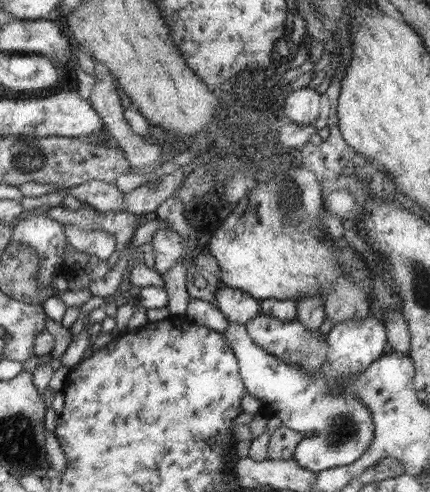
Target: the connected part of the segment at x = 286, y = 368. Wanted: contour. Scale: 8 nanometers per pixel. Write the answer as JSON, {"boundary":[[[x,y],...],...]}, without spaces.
{"boundary":[[[374,315],[346,319],[336,323],[326,334],[328,354],[317,373],[307,373],[300,366],[290,366],[269,351],[258,347],[247,333],[246,325],[230,322],[224,333],[230,349],[238,359],[246,393],[262,402],[262,412],[278,417],[282,426],[292,428],[303,437],[294,450],[293,459],[312,473],[350,465],[358,461],[374,439],[370,409],[352,394],[334,394],[336,385],[354,380],[376,359],[386,353],[387,335],[382,318]]]}

